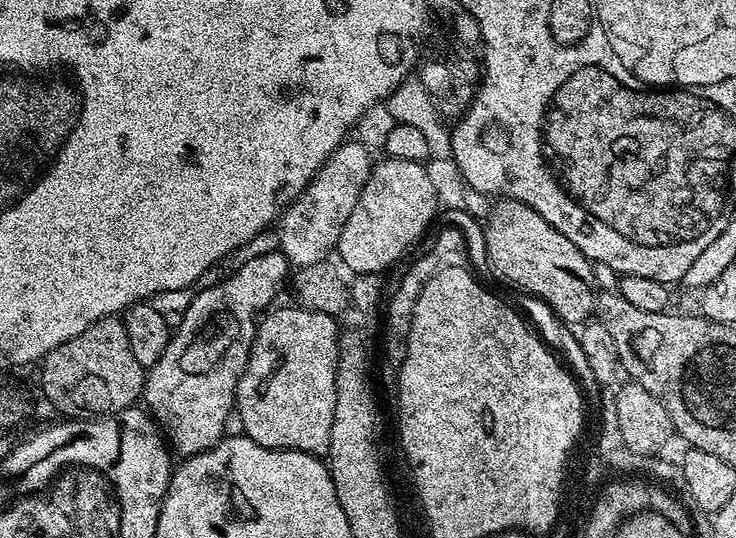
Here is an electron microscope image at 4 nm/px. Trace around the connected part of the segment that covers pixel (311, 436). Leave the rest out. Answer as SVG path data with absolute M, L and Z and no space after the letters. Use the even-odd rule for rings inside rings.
M273 307L256 325L248 365L236 387L234 408L242 416L244 435L254 442L267 448L309 452L311 456L323 457L330 446L330 426L334 426L336 368L342 339L341 333L336 333L338 320L309 308L280 307Z

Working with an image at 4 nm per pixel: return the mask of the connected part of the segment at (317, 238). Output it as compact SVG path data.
M355 138L349 139L320 167L304 191L289 203L292 205L283 209L278 220L278 248L284 253L289 265L305 268L311 264L322 264L331 257L328 255L336 252L336 244L346 226L346 218L354 214L354 206L358 206L358 198L373 167L374 159L368 153L367 146L359 144Z

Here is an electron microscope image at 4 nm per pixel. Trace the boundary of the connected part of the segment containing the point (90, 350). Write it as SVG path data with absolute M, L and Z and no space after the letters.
M116 316L94 322L82 330L82 334L70 338L70 342L54 346L54 350L44 356L39 368L40 388L45 398L68 418L81 414L108 418L133 407L144 395L146 370L134 359L126 339L126 326L123 319Z

